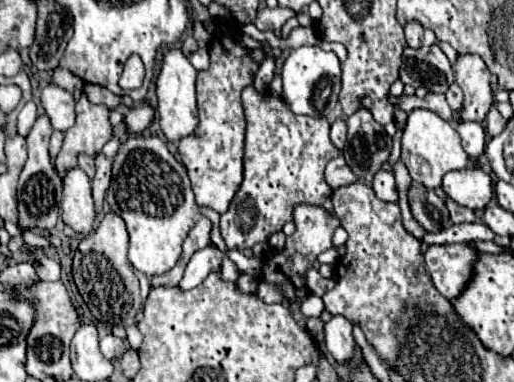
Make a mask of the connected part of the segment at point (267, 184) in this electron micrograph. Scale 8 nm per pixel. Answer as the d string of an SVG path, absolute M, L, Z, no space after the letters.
M247 86L241 92L247 132L245 132L245 158L243 158L243 182L225 214L221 214L221 236L229 250L245 250L257 242L267 242L271 234L283 230L287 222L293 220L293 208L299 204L323 206L323 202L333 194L331 186L323 178L323 170L341 152L329 140L329 122L325 118L297 116L285 106L283 98L273 96L269 90L255 90Z

